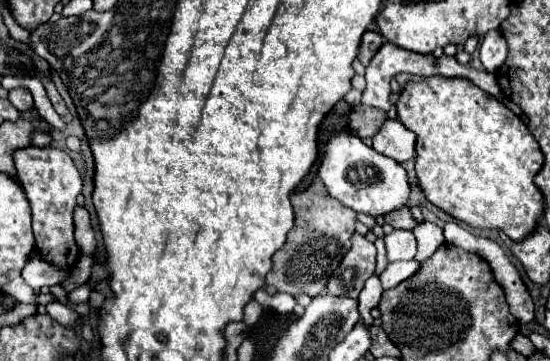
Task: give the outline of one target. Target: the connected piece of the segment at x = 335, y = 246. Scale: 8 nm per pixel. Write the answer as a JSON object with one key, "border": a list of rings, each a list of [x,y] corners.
{"border":[[[315,179],[305,191],[291,195],[295,211],[295,227],[287,233],[285,245],[273,255],[273,267],[265,277],[265,285],[273,285],[281,293],[307,293],[315,297],[323,291],[329,275],[337,269],[343,255],[351,247],[351,235],[355,233],[355,211],[335,201],[325,185]]]}

